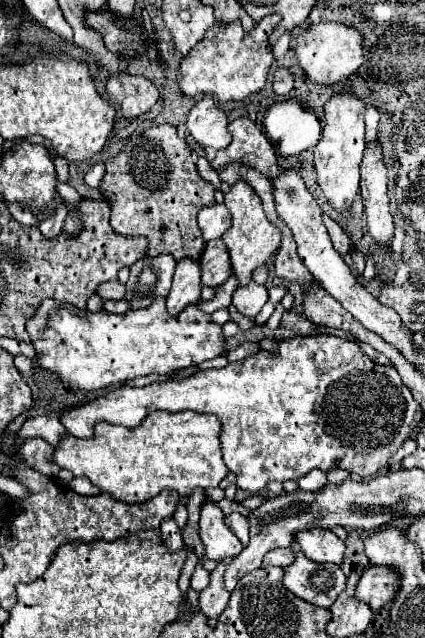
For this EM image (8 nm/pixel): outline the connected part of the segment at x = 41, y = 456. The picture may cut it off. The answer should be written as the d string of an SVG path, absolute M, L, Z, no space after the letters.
M41 437L25 439L23 449L21 449L21 455L23 455L23 459L27 461L29 467L33 467L33 469L37 467L39 473L55 477L59 473L59 467L55 467L53 463L47 461L47 457L51 457L51 453L53 453L53 447Z

